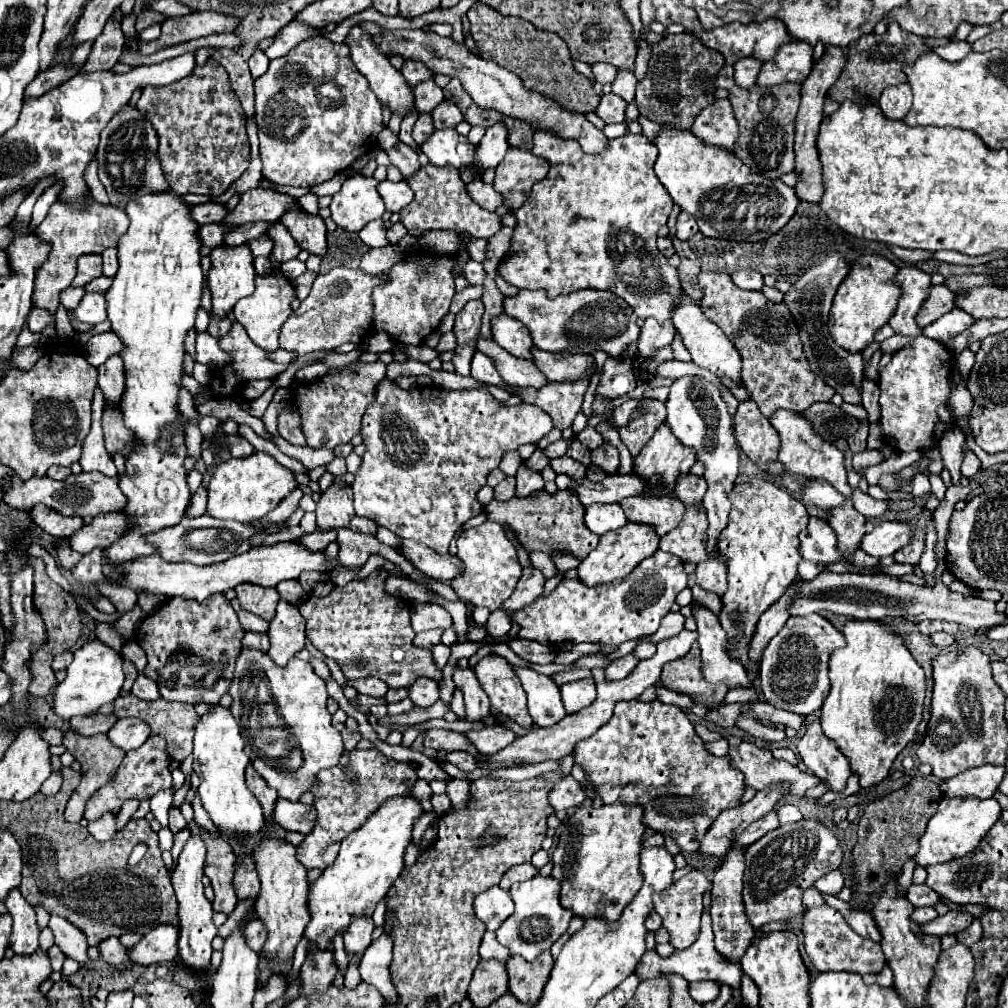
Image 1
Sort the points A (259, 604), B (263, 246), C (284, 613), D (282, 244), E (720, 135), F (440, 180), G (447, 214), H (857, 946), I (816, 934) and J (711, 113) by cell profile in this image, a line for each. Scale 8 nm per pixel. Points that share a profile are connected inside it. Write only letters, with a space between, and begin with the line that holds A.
A
B
C
D
E J
F G
H I

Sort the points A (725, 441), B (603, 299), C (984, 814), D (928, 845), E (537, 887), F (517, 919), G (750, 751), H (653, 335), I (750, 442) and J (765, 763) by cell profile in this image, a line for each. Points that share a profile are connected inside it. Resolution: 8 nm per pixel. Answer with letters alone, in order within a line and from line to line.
A
B
C D
E F
G J
H
I

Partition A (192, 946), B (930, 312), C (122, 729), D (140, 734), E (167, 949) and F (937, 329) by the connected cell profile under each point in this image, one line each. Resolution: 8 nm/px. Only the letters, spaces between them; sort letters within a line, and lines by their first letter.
A
B
C D
E
F

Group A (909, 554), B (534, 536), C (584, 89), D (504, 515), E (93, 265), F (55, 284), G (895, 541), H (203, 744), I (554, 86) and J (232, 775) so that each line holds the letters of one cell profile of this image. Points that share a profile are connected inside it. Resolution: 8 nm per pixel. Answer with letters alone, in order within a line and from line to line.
A
B D
C I
E
F
G
H J

